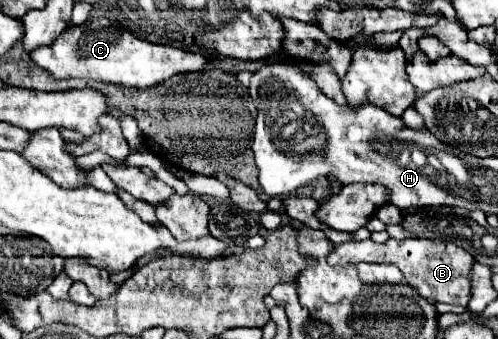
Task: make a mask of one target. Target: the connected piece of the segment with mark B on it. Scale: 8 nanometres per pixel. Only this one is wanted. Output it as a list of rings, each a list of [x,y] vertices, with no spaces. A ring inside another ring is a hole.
[[[388,239],[386,243],[366,241],[346,241],[332,247],[328,255],[328,265],[358,265],[358,263],[392,263],[396,265],[406,283],[416,289],[416,293],[432,303],[450,303],[466,307],[472,295],[470,271],[476,259],[462,247],[442,241],[442,239]]]

